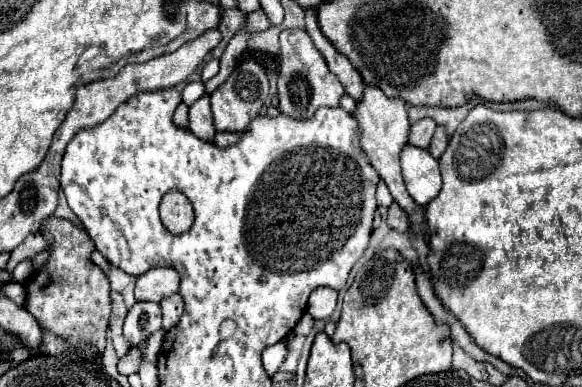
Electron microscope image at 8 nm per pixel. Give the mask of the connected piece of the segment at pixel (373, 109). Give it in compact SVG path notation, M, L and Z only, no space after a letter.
M366 86L362 100L356 104L354 116L360 122L360 130L362 130L360 146L364 146L364 152L368 154L368 158L370 158L372 166L376 168L376 172L380 174L380 178L386 182L386 186L388 186L390 194L394 196L394 200L408 214L410 232L426 234L428 230L426 230L426 220L424 220L424 208L420 208L414 202L414 198L408 194L404 178L402 178L402 168L400 168L400 152L408 144L408 132L410 132L406 102L398 100L398 98L388 98L388 96L384 96L384 92L380 92L380 90L372 88L372 86Z

